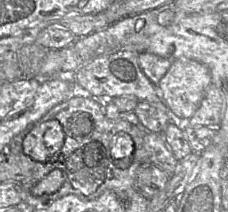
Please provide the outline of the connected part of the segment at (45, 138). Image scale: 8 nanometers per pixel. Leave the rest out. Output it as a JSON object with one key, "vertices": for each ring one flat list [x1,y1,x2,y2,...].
{"vertices":[[57,120,37,121,35,126,23,139,24,152,36,161,47,162,58,153,64,144,64,131]]}

